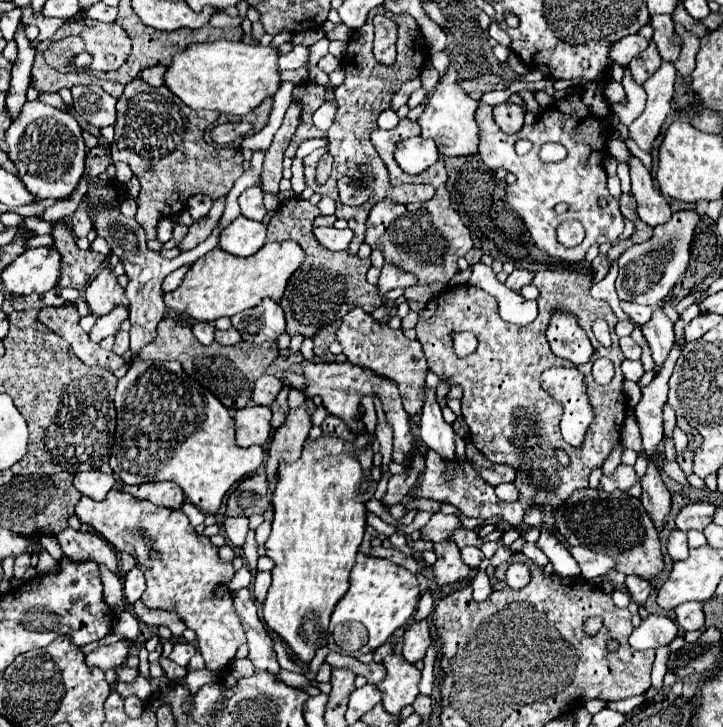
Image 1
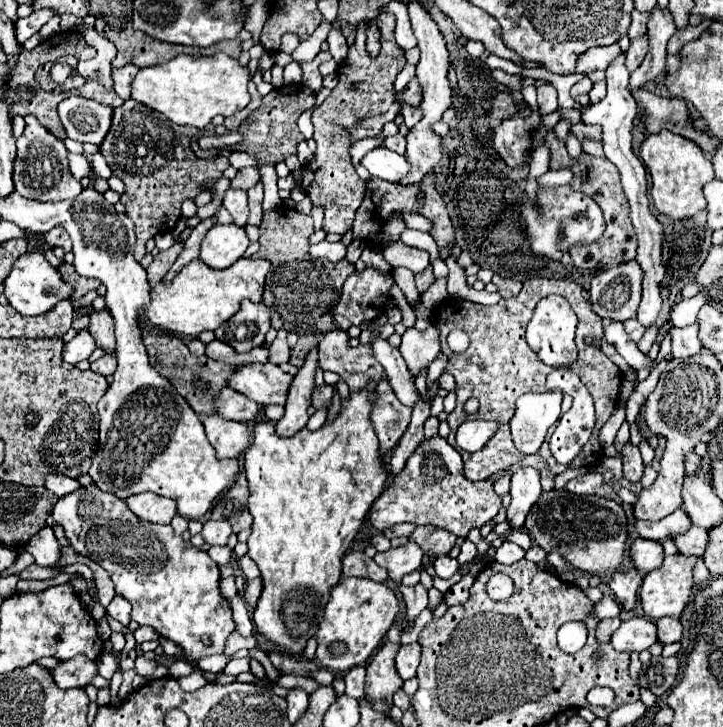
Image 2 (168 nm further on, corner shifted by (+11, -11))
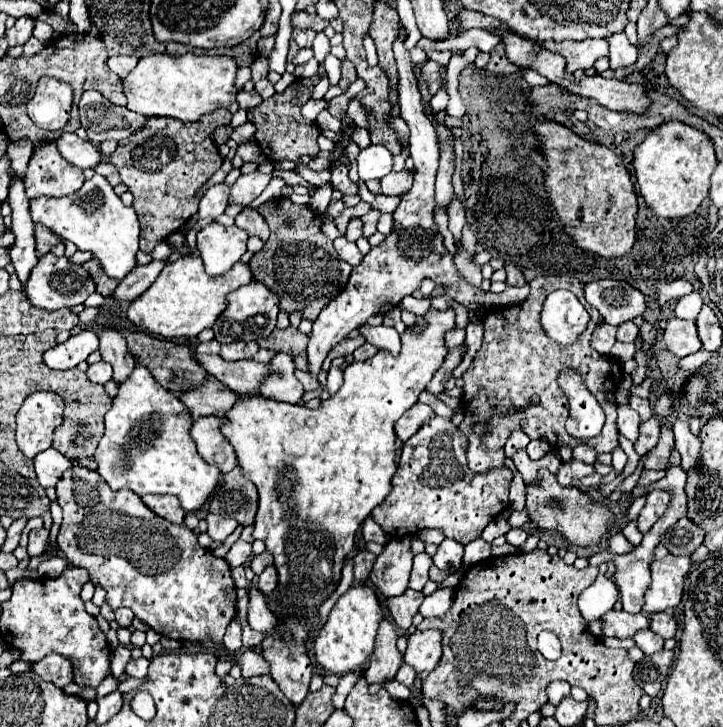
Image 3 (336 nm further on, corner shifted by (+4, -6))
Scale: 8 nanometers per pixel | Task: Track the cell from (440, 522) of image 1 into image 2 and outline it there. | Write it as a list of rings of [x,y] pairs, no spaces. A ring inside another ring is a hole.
[[[407,541],[405,545],[397,547],[397,549],[377,553],[373,559],[377,561],[377,565],[387,567],[389,577],[393,581],[401,581],[401,577],[405,573],[421,569],[421,557],[423,557],[421,547],[417,543],[413,543],[413,541]]]

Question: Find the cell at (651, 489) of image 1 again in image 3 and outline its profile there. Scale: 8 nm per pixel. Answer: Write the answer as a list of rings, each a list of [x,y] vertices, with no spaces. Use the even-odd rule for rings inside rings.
[[[618,404],[618,430],[632,442],[638,438],[638,426],[640,418],[638,412],[632,410],[628,404]]]

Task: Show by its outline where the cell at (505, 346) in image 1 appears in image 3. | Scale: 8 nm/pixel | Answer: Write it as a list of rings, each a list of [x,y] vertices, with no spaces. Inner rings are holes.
[[[550,274],[536,278],[530,282],[530,296],[510,308],[492,310],[484,318],[484,342],[482,348],[476,352],[476,358],[472,362],[472,370],[464,372],[464,404],[466,414],[460,422],[460,430],[468,438],[468,466],[472,472],[486,472],[496,466],[504,466],[504,442],[514,430],[524,430],[532,440],[546,438],[552,446],[570,446],[574,448],[578,442],[576,438],[566,434],[564,422],[568,418],[568,400],[564,398],[564,392],[558,386],[558,374],[560,370],[572,368],[580,370],[580,376],[584,378],[584,386],[592,390],[596,400],[606,412],[604,428],[598,436],[590,438],[588,444],[596,448],[598,454],[612,452],[618,446],[618,430],[616,430],[616,406],[608,404],[604,400],[606,390],[616,390],[622,378],[620,364],[614,358],[602,356],[596,350],[590,348],[590,336],[600,322],[600,314],[596,308],[586,304],[584,308],[590,314],[588,328],[572,346],[560,346],[552,342],[542,326],[540,326],[540,310],[546,300],[546,296],[558,288],[570,290],[582,304],[586,302],[582,284],[574,276],[567,274]],[[538,398],[538,404],[532,404],[532,400]],[[522,408],[522,412],[518,412]],[[494,418],[494,420],[492,420]],[[484,422],[486,434],[478,436],[474,432],[474,424]]]

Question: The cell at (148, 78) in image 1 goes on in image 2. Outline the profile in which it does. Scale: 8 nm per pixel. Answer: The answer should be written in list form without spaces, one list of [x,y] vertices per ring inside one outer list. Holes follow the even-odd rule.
[[[125,65],[121,69],[113,69],[113,81],[115,81],[115,93],[121,97],[121,99],[131,99],[131,85],[133,85],[133,79],[137,75],[139,67],[135,65]]]

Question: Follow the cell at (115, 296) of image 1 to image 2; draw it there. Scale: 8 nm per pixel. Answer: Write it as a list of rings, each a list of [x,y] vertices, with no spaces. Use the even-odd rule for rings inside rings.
[[[93,311],[89,313],[89,333],[95,337],[97,347],[103,347],[107,353],[115,349],[115,331],[113,331],[113,317],[109,311]]]

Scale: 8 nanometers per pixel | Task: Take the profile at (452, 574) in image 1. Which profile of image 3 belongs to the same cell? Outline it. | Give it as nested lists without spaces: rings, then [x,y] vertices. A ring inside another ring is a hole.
[[[406,590],[402,596],[396,596],[396,598],[386,600],[386,606],[388,606],[394,622],[396,622],[400,628],[406,630],[406,628],[412,626],[412,618],[414,618],[414,614],[418,612],[422,600],[424,600],[424,594],[422,594],[422,592]]]

